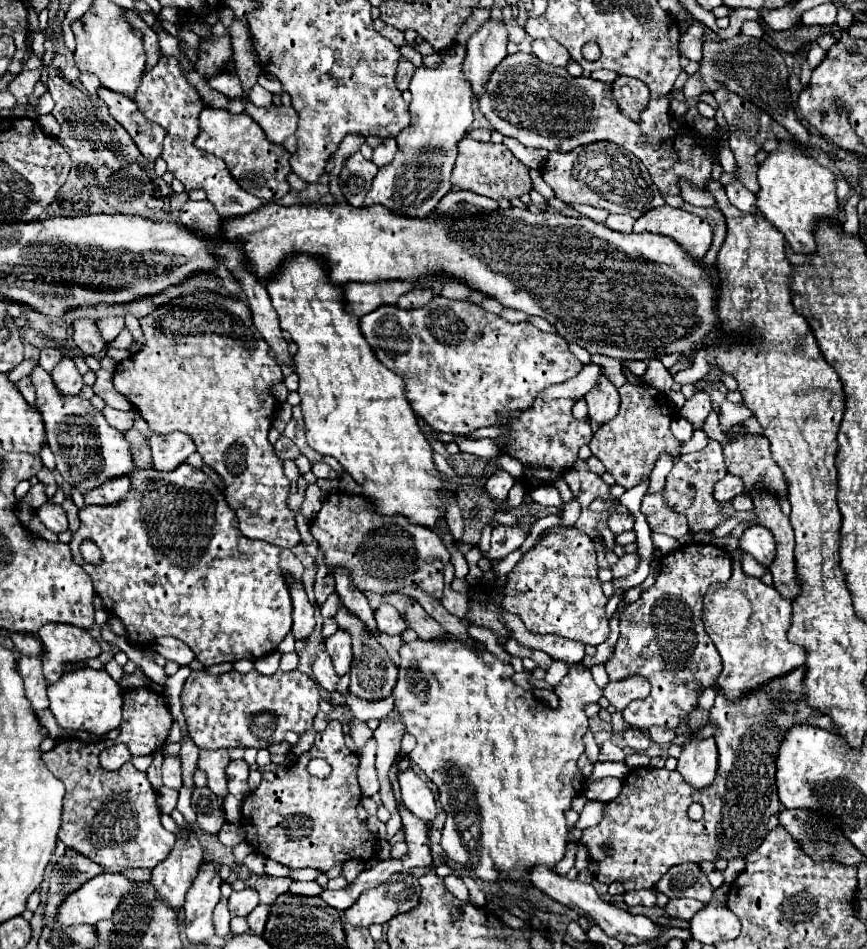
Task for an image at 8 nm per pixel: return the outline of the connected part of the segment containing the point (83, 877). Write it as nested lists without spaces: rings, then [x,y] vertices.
[[[67,849],[61,861],[53,867],[51,879],[49,879],[49,893],[47,893],[47,905],[43,923],[53,925],[57,919],[57,911],[65,897],[73,891],[77,891],[85,881],[97,877],[103,873],[103,867],[93,863],[89,857],[83,857],[75,849]]]

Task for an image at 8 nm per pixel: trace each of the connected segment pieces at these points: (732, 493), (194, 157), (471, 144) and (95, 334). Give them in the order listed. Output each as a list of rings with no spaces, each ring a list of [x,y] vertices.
[[[727,475],[723,477],[719,483],[717,483],[717,491],[715,491],[715,497],[717,501],[725,503],[725,501],[731,501],[733,497],[737,497],[739,493],[745,491],[745,485],[741,481],[741,477],[737,475]]]
[[[161,57],[161,61],[151,71],[145,73],[137,89],[135,103],[145,119],[159,123],[165,129],[161,157],[167,161],[169,171],[175,175],[175,179],[179,179],[185,185],[185,191],[203,189],[207,193],[207,199],[215,205],[217,213],[225,221],[245,217],[249,213],[255,213],[255,209],[261,209],[263,203],[255,195],[243,191],[237,185],[237,181],[231,177],[231,173],[227,171],[227,165],[221,159],[193,147],[193,137],[197,137],[199,133],[197,117],[205,107],[205,103],[201,101],[199,93],[187,83],[175,57]]]
[[[463,137],[457,145],[457,161],[451,175],[451,191],[473,191],[477,195],[499,199],[521,197],[531,191],[531,179],[527,167],[503,145],[503,143],[479,143],[471,137]]]
[[[75,319],[73,321],[73,341],[79,349],[85,351],[85,355],[95,355],[99,353],[101,349],[105,349],[105,341],[99,333],[99,327],[97,327],[97,321],[95,319]]]

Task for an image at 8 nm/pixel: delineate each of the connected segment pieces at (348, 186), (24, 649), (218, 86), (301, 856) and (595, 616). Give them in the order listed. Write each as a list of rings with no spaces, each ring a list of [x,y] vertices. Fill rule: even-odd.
[[[353,153],[341,175],[339,175],[339,183],[341,183],[341,191],[347,197],[347,201],[355,207],[363,205],[363,199],[367,195],[367,191],[371,189],[371,181],[377,175],[379,167],[373,161],[367,161],[361,153]]]
[[[13,635],[13,643],[15,643],[15,649],[21,653],[21,655],[39,655],[41,651],[41,643],[35,635]]]
[[[219,73],[207,79],[209,87],[215,91],[225,93],[229,99],[237,99],[241,97],[241,83],[237,79],[237,75],[227,75],[227,73]]]
[[[329,721],[327,729],[317,733],[309,753],[303,753],[291,769],[275,773],[273,779],[263,779],[261,785],[245,799],[241,807],[241,827],[247,841],[257,853],[291,869],[311,867],[329,871],[339,861],[369,861],[377,849],[377,839],[369,833],[367,825],[357,819],[355,809],[361,801],[357,767],[359,759],[345,745],[341,723]],[[313,757],[321,757],[333,767],[329,777],[317,779],[309,775],[307,763]]]
[[[573,527],[545,529],[539,543],[507,575],[501,609],[517,613],[531,633],[561,635],[597,647],[609,637],[609,621],[605,617],[607,599],[597,573],[597,551],[589,535]]]

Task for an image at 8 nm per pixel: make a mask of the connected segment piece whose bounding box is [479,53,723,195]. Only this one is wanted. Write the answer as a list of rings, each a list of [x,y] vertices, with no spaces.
[[[507,55],[489,79],[485,97],[479,99],[483,115],[491,125],[515,137],[523,145],[543,147],[547,151],[571,151],[593,141],[613,141],[629,149],[649,169],[653,183],[663,195],[681,195],[681,181],[707,189],[711,171],[723,147],[723,127],[713,137],[699,135],[687,123],[677,121],[669,111],[669,95],[653,97],[639,113],[639,121],[621,113],[613,99],[613,85],[591,77],[571,77],[563,67],[545,65],[535,55]]]

